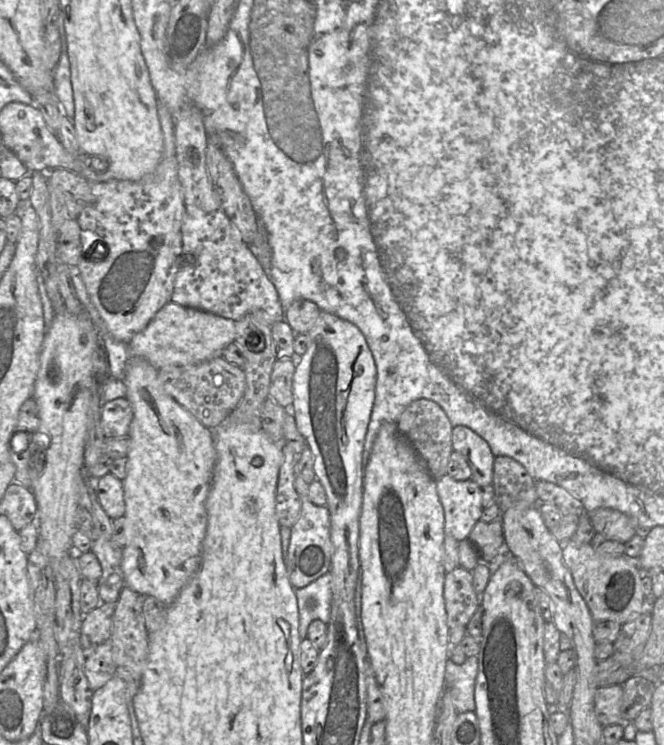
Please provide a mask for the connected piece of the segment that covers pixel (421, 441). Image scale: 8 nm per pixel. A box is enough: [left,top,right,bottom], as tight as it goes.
[396,399,453,479]

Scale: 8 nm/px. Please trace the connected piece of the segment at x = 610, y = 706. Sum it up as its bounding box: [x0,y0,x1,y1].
[594,684,623,727]

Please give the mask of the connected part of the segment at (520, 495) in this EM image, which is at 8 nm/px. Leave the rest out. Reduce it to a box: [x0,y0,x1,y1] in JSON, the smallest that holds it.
[492,456,538,512]

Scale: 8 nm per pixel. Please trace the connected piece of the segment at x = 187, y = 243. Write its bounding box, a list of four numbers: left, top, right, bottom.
[171,106,285,325]

